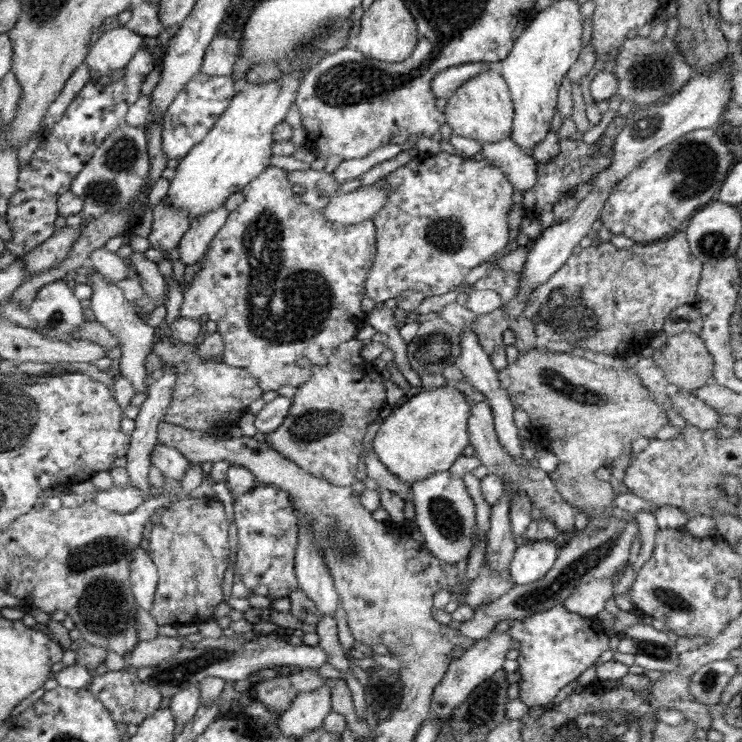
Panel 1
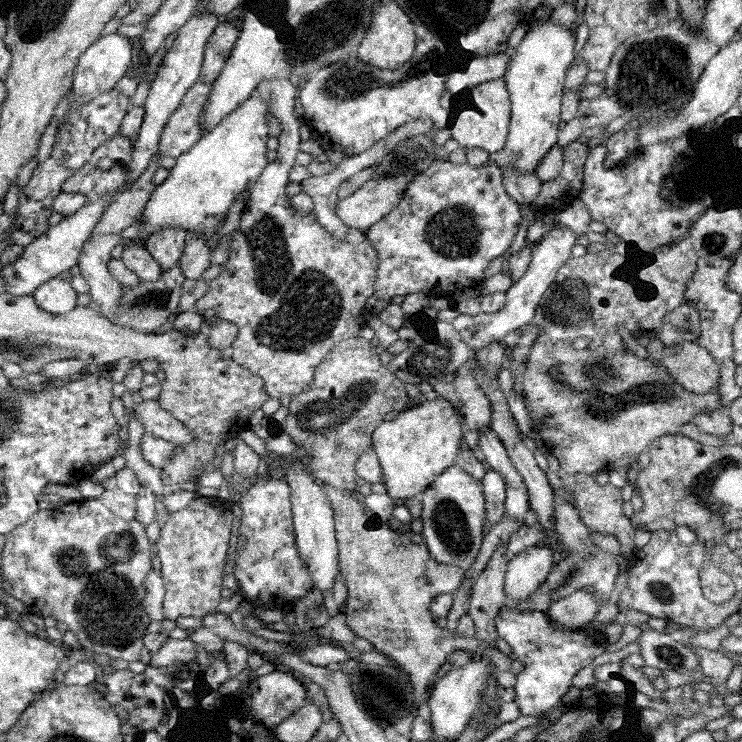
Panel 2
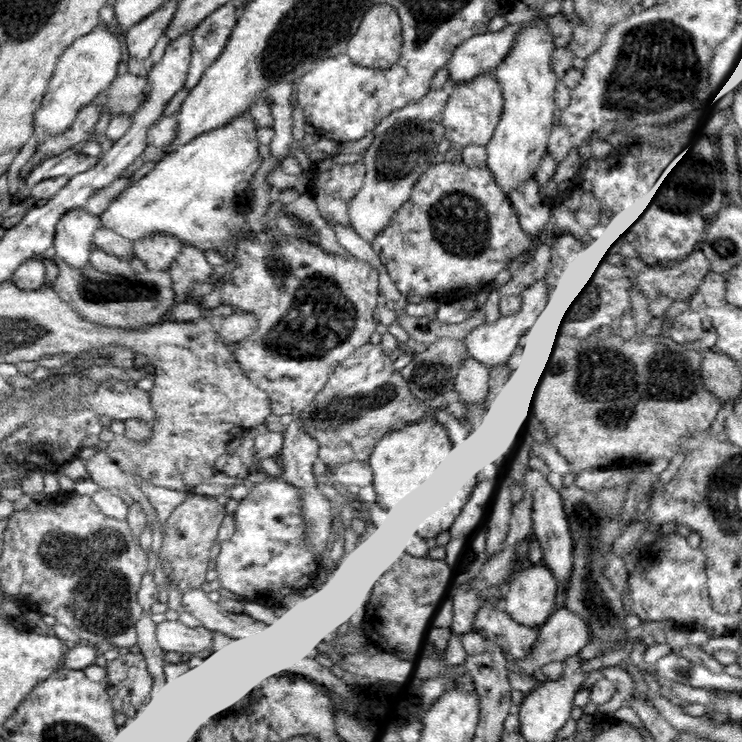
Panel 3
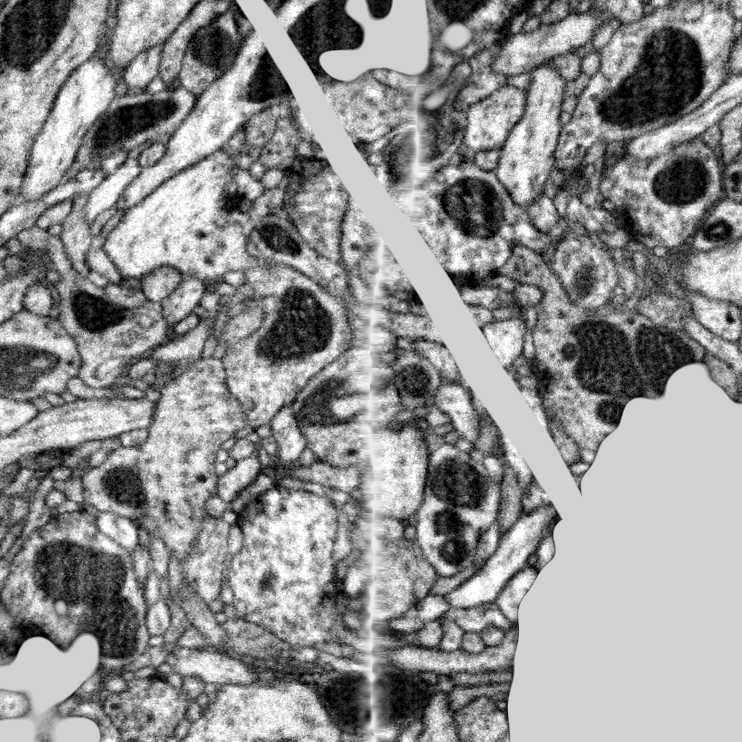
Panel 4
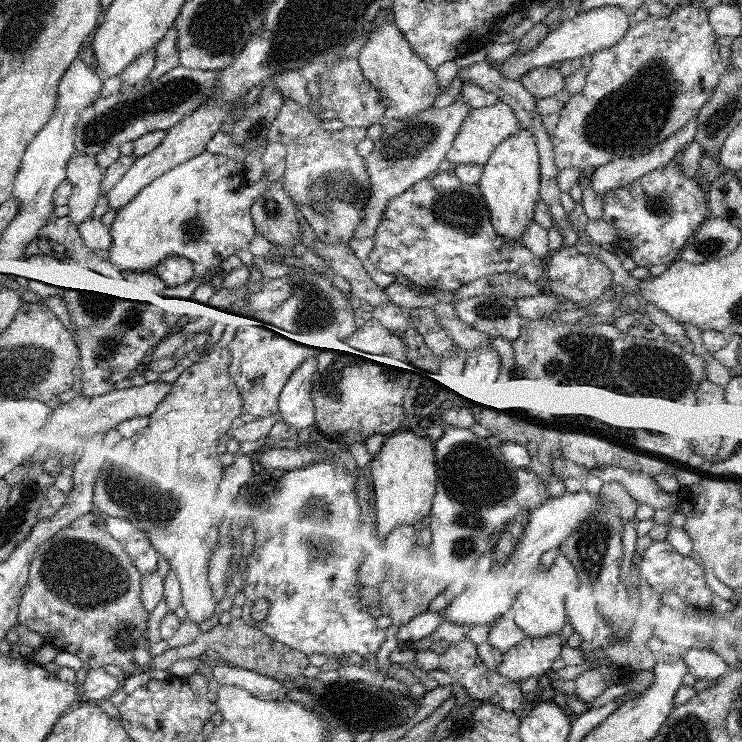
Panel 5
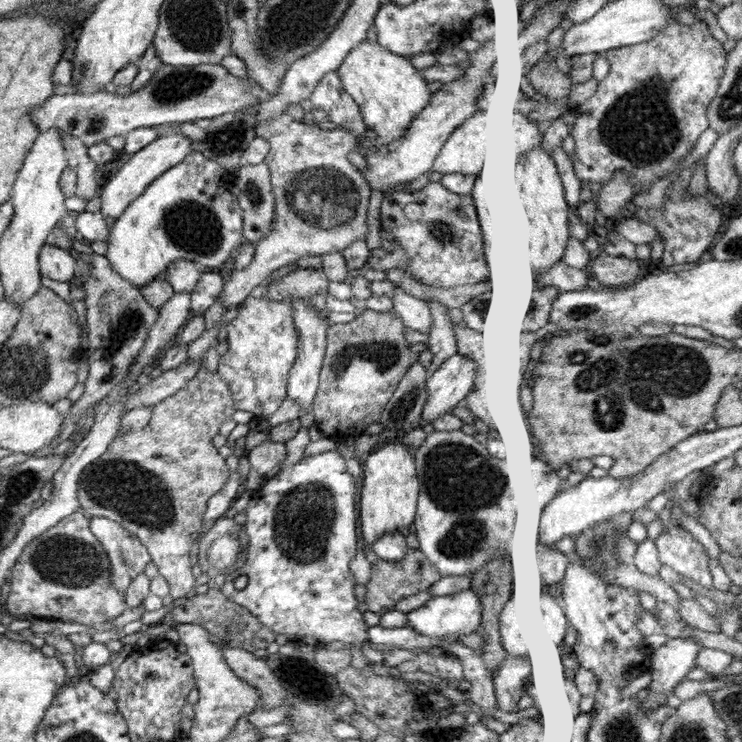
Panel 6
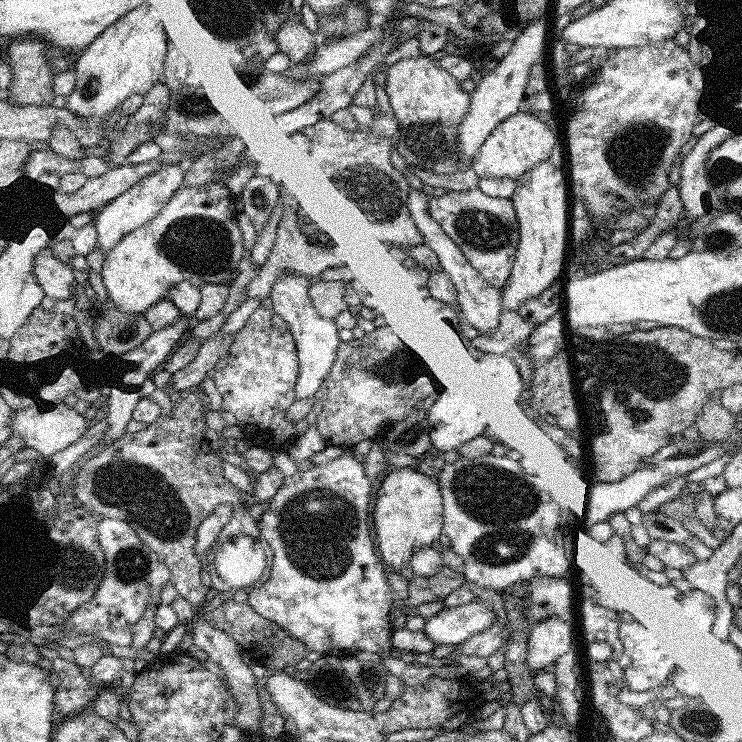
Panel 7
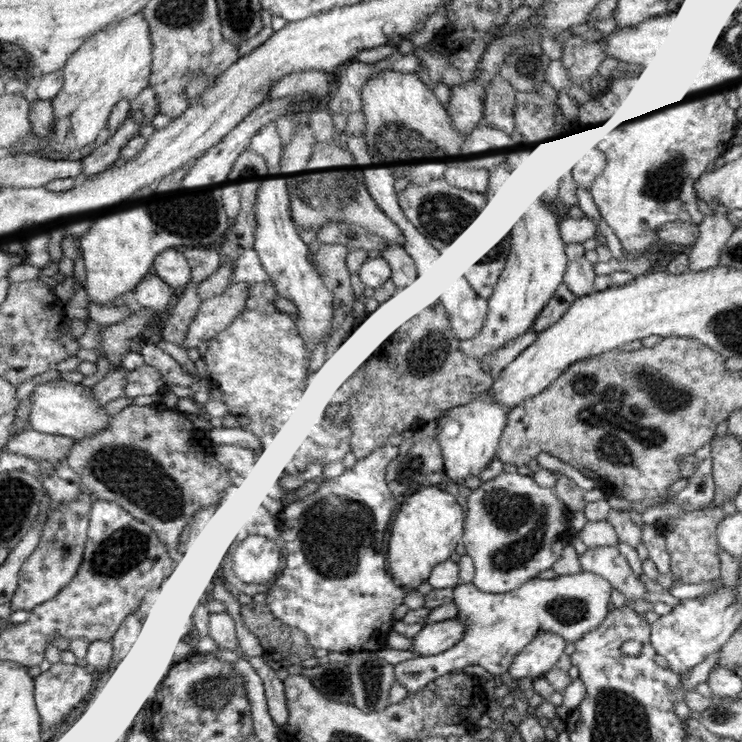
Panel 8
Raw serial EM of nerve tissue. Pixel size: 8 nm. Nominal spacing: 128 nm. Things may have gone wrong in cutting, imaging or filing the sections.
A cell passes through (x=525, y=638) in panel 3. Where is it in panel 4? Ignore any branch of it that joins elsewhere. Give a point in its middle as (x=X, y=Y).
(x=472, y=620)

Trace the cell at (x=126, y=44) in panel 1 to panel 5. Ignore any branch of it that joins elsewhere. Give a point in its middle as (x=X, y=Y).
(x=43, y=167)

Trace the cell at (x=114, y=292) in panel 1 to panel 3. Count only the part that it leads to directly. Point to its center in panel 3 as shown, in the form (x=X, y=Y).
(x=74, y=232)

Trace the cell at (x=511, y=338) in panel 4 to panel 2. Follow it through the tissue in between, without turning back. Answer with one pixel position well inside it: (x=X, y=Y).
(x=553, y=253)

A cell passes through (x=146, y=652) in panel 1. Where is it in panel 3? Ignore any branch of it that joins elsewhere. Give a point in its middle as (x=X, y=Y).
(x=174, y=636)

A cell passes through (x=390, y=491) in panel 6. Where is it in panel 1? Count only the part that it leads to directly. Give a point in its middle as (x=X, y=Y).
(x=428, y=433)

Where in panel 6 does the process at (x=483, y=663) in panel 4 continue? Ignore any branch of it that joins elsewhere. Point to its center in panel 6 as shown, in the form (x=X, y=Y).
(x=508, y=680)

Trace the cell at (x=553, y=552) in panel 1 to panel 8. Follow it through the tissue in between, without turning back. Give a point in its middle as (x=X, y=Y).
(x=539, y=657)

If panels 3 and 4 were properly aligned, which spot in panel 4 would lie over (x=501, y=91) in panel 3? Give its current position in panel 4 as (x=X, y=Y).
(x=521, y=93)

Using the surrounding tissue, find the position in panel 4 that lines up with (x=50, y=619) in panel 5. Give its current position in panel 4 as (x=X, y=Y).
(x=37, y=616)

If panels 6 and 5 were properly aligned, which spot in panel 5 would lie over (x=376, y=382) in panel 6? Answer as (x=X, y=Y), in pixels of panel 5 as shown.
(x=384, y=384)

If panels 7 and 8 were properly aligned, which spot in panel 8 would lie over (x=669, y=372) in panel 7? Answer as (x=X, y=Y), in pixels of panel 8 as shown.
(x=683, y=390)

